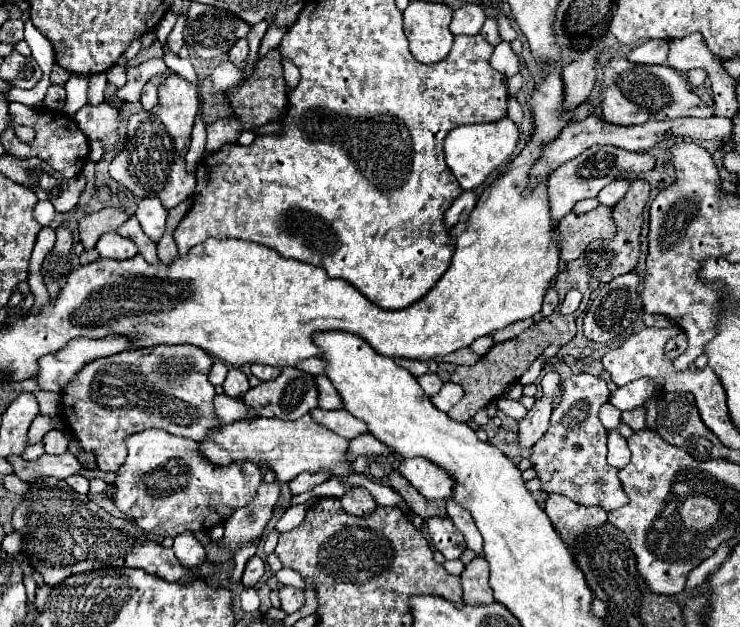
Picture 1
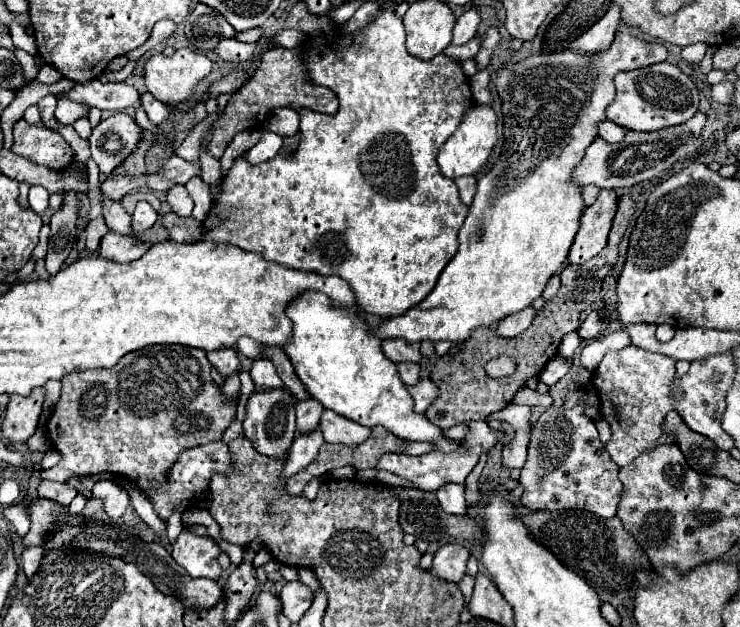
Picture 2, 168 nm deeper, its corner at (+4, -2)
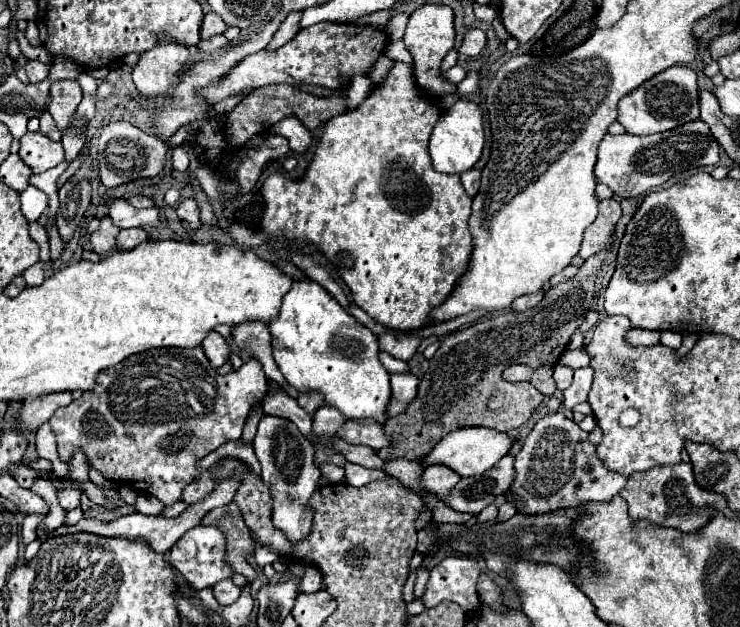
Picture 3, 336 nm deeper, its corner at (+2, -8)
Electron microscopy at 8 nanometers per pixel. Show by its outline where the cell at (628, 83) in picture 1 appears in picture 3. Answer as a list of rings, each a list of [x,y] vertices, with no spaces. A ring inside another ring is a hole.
[[[669,67],[653,79],[645,81],[619,103],[619,123],[631,135],[651,135],[669,131],[689,121],[699,119],[699,87],[697,75],[689,67]]]

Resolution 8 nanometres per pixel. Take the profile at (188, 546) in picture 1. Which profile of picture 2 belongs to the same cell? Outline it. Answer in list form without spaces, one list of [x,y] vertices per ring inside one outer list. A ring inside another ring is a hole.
[[[181,533],[173,543],[173,559],[181,565],[191,577],[209,577],[217,579],[221,567],[217,565],[219,545],[211,537],[199,537],[195,533]]]

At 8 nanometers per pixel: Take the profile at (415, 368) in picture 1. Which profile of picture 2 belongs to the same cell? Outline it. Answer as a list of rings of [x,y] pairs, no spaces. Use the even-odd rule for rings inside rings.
[[[389,339],[383,341],[383,351],[393,363],[419,363],[421,361],[421,351],[419,343],[405,343],[403,339]]]

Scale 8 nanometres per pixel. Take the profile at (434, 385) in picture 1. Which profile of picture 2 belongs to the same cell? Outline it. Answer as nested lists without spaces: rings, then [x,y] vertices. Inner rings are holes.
[[[399,363],[399,375],[403,379],[405,385],[417,385],[421,381],[421,375],[419,375],[419,365],[413,365],[413,363]]]

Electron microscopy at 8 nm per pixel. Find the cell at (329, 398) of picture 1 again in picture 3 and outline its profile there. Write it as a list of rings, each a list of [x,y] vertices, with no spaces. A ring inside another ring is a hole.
[[[261,321],[239,323],[239,325],[231,327],[231,335],[241,351],[245,351],[249,357],[255,357],[263,365],[267,379],[271,379],[279,385],[287,385],[285,377],[281,375],[281,371],[273,359],[271,335],[269,335],[269,329],[265,323],[261,323]]]

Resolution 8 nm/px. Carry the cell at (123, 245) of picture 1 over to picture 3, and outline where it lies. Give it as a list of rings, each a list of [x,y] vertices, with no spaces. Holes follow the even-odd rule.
[[[135,227],[135,229],[121,231],[119,237],[117,237],[117,245],[119,245],[119,249],[135,249],[137,245],[145,243],[147,239],[149,239],[147,231],[141,229],[141,227]]]

